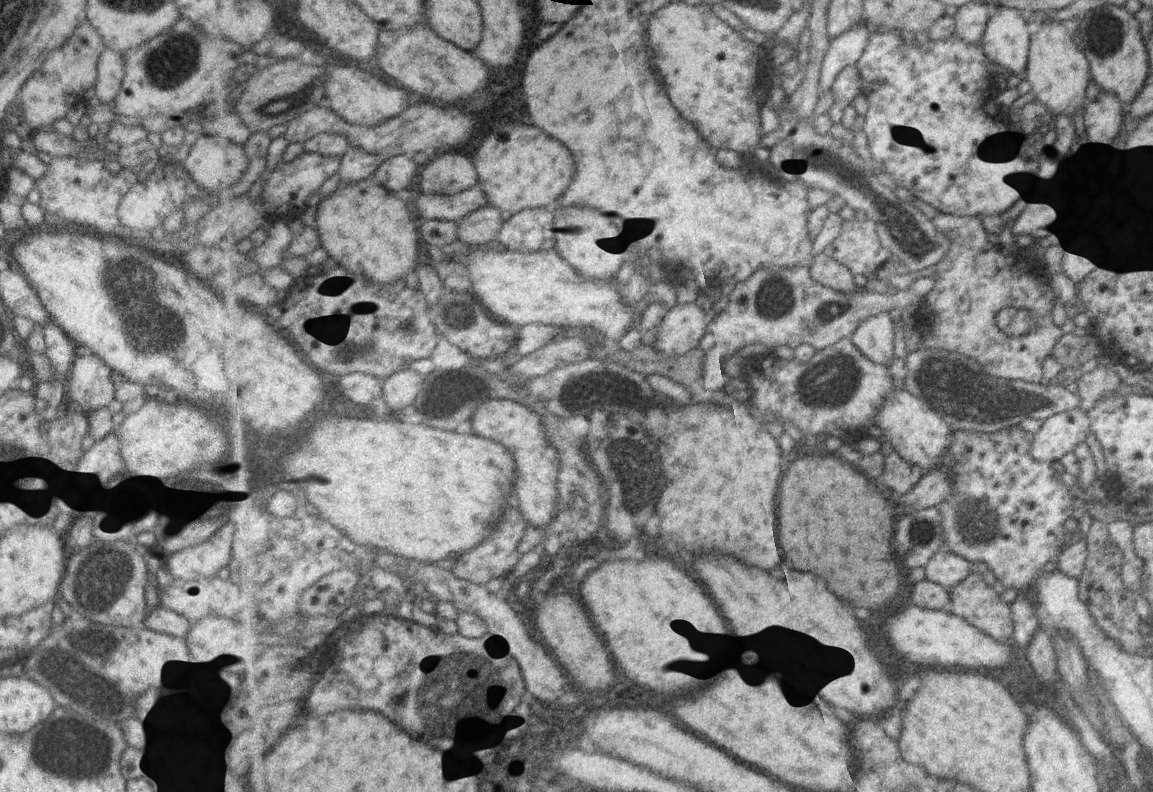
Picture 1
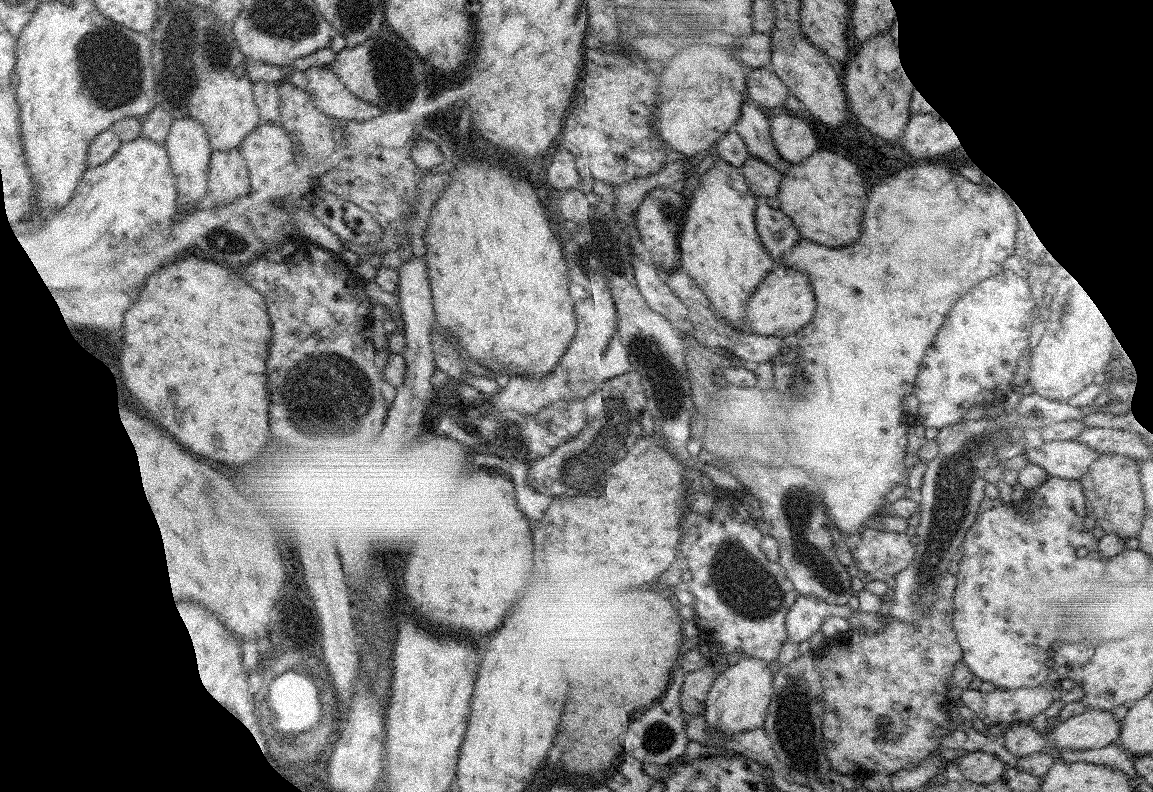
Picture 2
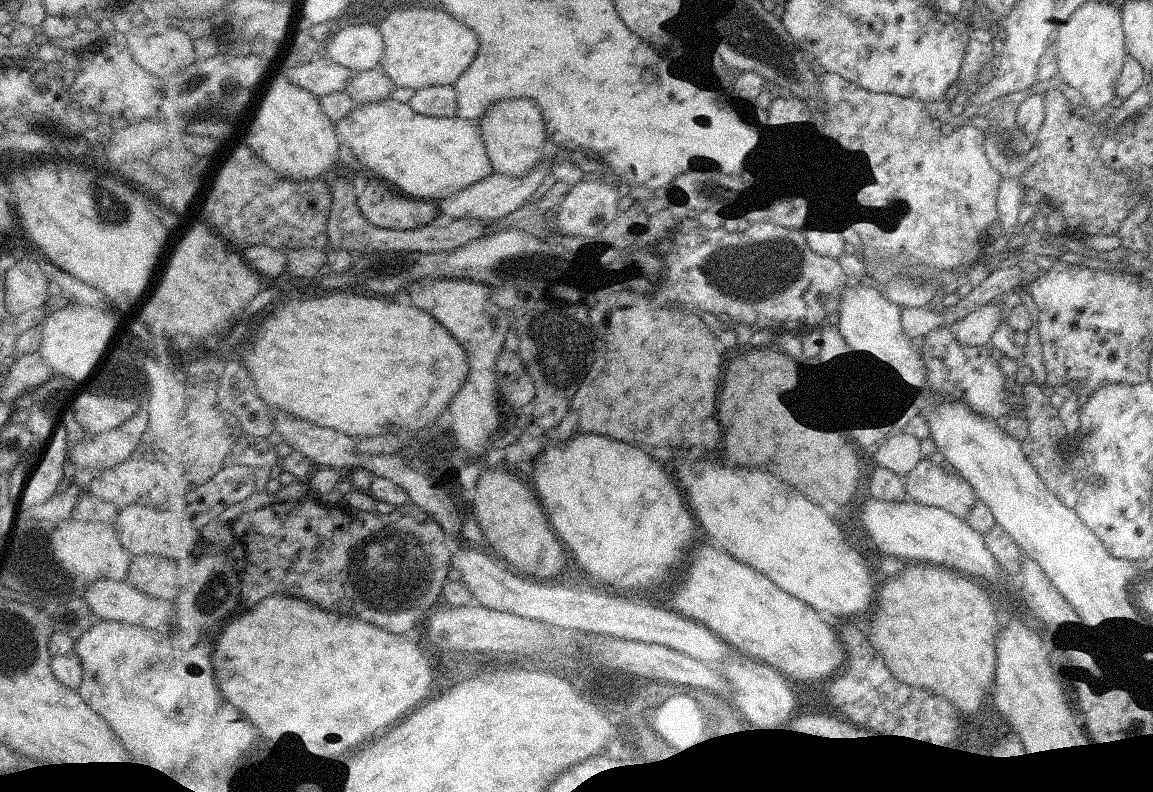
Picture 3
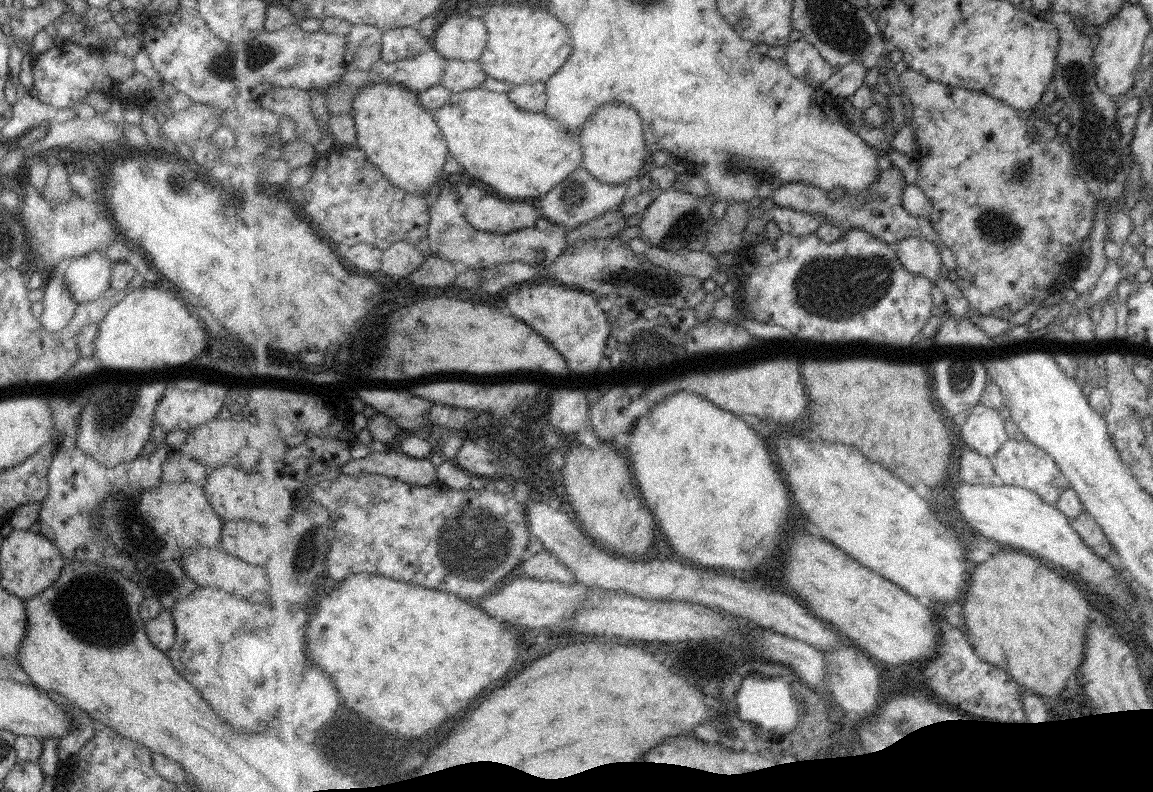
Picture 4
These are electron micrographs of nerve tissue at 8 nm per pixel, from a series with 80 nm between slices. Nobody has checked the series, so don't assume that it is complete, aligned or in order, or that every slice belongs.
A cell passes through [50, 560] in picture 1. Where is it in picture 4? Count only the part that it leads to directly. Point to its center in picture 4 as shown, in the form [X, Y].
[19, 418]

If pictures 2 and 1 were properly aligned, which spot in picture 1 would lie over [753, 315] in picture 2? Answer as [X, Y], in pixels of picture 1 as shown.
[591, 286]

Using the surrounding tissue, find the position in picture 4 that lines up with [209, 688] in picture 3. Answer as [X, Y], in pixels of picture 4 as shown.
[296, 656]

